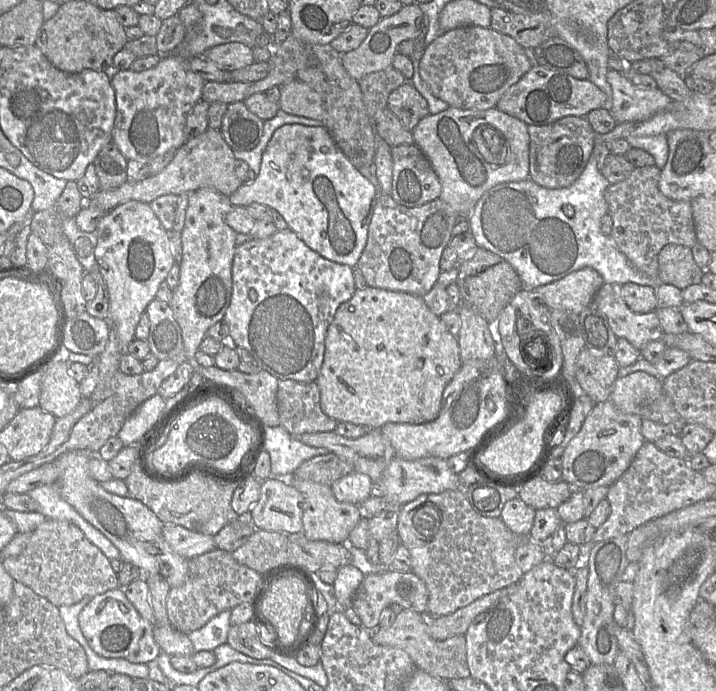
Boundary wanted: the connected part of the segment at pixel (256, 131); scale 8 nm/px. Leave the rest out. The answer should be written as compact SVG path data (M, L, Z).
M244 102L228 104L220 132L232 151L249 151L257 146L264 121L248 110Z

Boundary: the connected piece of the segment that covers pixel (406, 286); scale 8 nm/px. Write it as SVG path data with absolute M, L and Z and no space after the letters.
M379 194L368 227L366 245L357 267L367 286L391 291L407 292L422 297L436 284L440 270L440 257L452 237L452 227L458 213L441 198L418 207L406 207L393 200L390 194Z

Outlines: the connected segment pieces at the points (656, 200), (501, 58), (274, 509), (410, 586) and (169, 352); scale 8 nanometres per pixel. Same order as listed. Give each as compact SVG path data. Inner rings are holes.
M653 166L635 167L628 178L606 189L604 197L613 221L610 238L638 271L658 277L658 255L668 244L692 248L698 241L691 201L676 201L659 190L661 170Z
M463 26L442 33L426 47L419 62L420 77L429 91L450 107L487 110L496 107L504 93L532 65L524 48L491 27Z
M270 478L261 481L260 496L248 513L255 529L301 535L303 532L303 496L291 485L290 478Z
M386 570L382 573L365 575L352 598L351 607L360 617L362 626L369 631L374 631L379 627L381 613L388 605L396 603L404 609L428 614L428 598L426 584L414 572Z
M154 298L146 307L149 318L147 342L159 360L173 359L183 352L181 328L170 305Z

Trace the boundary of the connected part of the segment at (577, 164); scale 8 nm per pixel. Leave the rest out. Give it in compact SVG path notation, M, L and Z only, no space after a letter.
M568 116L552 124L527 126L529 134L529 178L538 185L559 189L572 185L585 169L596 135L585 117Z

